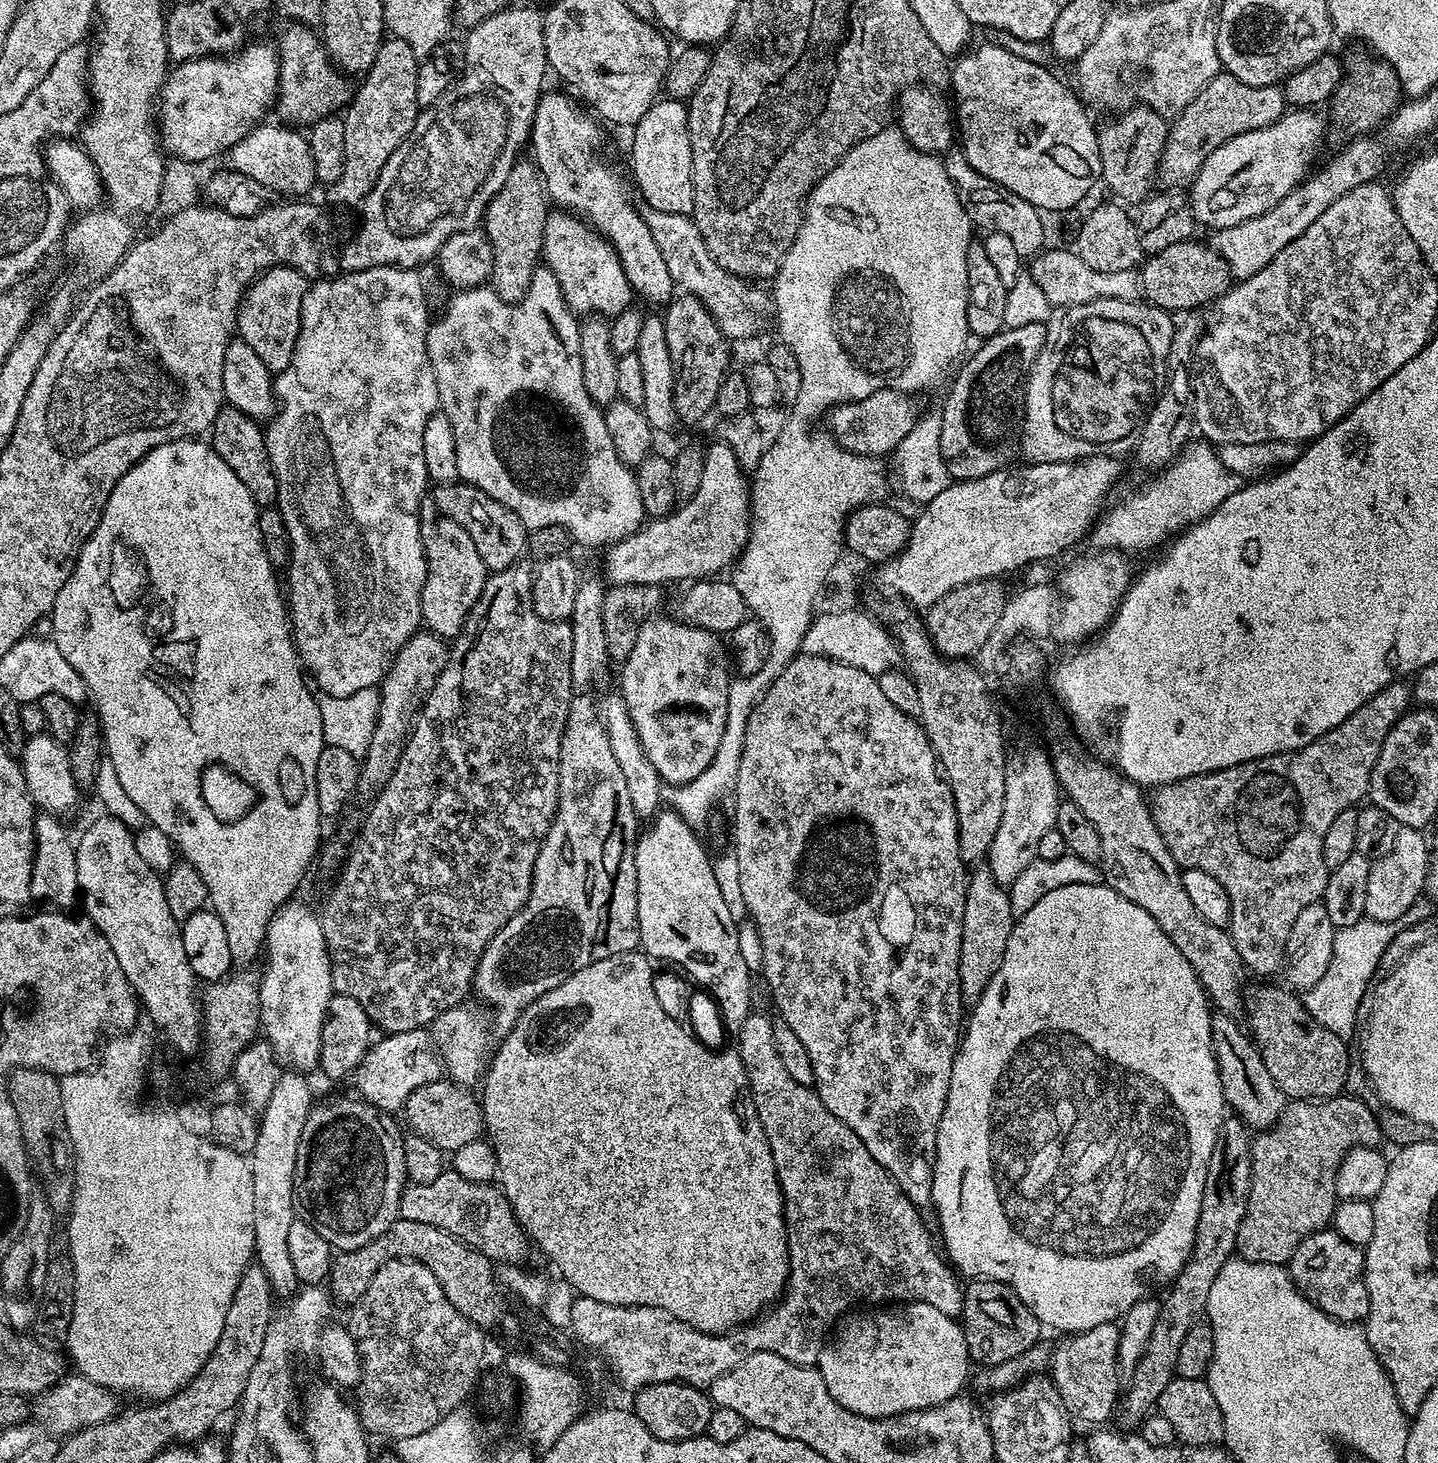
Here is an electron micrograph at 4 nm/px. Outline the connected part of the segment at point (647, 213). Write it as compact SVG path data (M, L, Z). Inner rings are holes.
M648 205L641 207L641 216L669 267L671 280L683 293L702 302L725 338L738 338L747 344L752 338L752 288L737 273L719 269L714 263L696 223L689 216L663 214Z

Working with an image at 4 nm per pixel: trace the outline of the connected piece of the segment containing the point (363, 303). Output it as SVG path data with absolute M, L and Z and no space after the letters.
M367 268L361 272L340 274L337 280L317 279L317 284L313 283L302 298L302 318L294 358L290 358L290 366L279 372L274 380L278 407L276 415L267 425L264 441L278 482L275 507L282 514L288 535L286 608L290 613L290 631L307 675L314 684L316 679L315 687L320 687L323 695L334 698L346 698L346 694L354 694L357 690L377 687L391 670L398 652L422 628L422 594L427 560L423 554L422 534L419 533L419 510L430 488L422 451L422 433L426 431L426 422L430 417L437 415L440 399L434 368L427 356L430 315L428 300L424 297L424 284L418 273L411 268Z

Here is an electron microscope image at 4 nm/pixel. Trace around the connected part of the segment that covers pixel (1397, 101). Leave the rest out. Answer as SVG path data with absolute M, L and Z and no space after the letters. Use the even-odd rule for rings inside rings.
M1352 52L1343 57L1344 76L1330 101L1333 118L1342 127L1349 128L1352 134L1368 134L1379 129L1402 103L1400 79L1392 65L1383 58L1364 52Z

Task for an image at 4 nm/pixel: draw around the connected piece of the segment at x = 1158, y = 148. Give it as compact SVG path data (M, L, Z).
M1133 106L1127 109L1126 114L1117 116L1120 117L1110 121L1104 129L1101 127L1098 132L1101 158L1099 179L1117 196L1113 196L1117 201L1136 206L1147 200L1153 191L1152 180L1154 184L1158 176L1170 124L1154 110L1143 106Z

